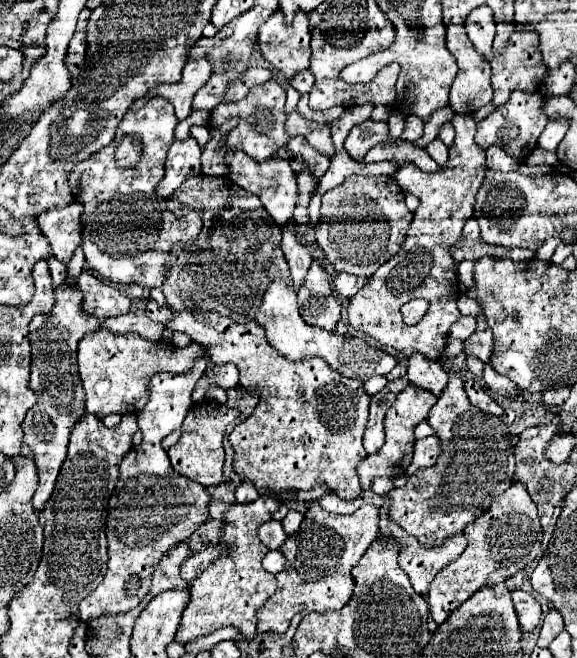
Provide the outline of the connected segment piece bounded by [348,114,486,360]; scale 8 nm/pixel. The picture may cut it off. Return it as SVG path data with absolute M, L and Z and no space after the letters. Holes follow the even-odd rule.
M454 116L452 124L456 128L456 140L450 148L448 166L436 174L422 172L412 164L398 168L394 176L398 186L404 192L418 196L420 206L414 212L402 249L368 278L366 286L350 298L348 306L348 322L356 330L370 334L384 346L396 348L402 356L420 352L426 358L436 360L444 348L450 324L460 316L456 306L456 262L452 262L448 250L458 242L464 222L474 214L476 192L486 176L486 154L474 142L476 120L472 116ZM412 298L426 298L430 308L428 316L424 316L418 324L408 326L402 322L400 308Z

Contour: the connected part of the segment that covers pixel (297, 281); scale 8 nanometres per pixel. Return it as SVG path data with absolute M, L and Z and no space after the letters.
M286 230L282 234L282 252L288 260L288 266L290 266L290 274L292 274L292 282L294 282L294 288L298 290L304 282L304 276L306 272L310 270L310 264L312 264L312 256L308 254L308 250L296 240L296 236Z

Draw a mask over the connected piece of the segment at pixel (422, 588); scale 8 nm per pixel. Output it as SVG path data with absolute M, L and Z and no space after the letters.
M384 508L380 510L380 532L382 532L382 536L388 536L388 538L394 538L394 540L396 540L396 546L398 546L398 550L400 550L400 558L398 558L400 568L408 574L414 590L416 590L418 594L422 594L422 596L428 592L434 576L436 576L448 562L456 560L456 558L464 552L464 548L466 548L466 536L464 536L462 532L448 536L440 546L426 548L426 546L422 546L414 536L410 536L406 530L402 530L402 528L396 526L394 522L390 522Z

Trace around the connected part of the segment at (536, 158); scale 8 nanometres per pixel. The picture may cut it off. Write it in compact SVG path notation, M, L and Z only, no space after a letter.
M536 146L536 148L532 150L532 154L526 158L526 164L528 164L528 166L536 166L536 164L556 166L556 164L558 164L558 158L556 158L556 152L548 152L548 150Z

